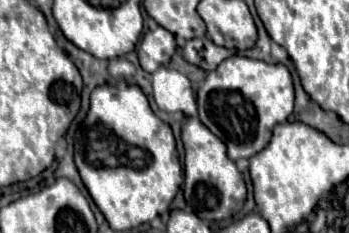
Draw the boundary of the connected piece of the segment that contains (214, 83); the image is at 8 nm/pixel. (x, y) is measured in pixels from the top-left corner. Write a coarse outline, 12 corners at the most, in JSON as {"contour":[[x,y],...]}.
{"contour":[[233,55],[197,91],[233,161],[293,113],[285,65]]}

